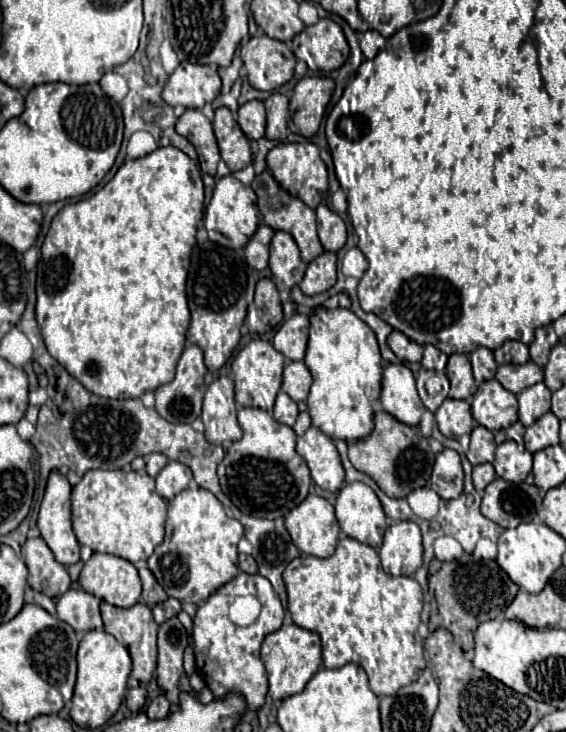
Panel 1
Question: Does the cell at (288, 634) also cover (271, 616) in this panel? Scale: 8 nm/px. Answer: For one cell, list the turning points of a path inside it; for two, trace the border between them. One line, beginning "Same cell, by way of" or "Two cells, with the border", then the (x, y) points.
Two cells, with the border (269, 699), (269, 683), (264, 662), (261, 660), (261, 646), (264, 639), (270, 633), (278, 631), (283, 625)

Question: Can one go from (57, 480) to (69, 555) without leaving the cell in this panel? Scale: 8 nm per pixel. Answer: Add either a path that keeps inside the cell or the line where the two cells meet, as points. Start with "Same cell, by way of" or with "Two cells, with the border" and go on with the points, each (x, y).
Same cell, by way of (63, 557)

